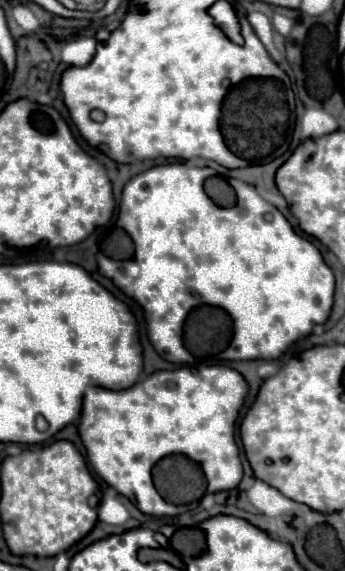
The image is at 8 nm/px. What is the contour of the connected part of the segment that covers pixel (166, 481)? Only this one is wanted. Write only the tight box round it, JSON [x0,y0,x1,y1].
[79,366,247,517]

